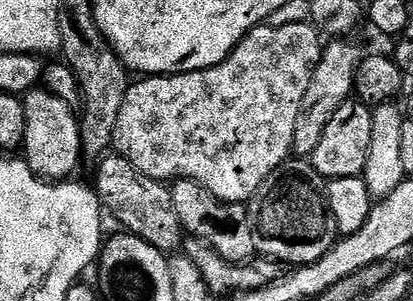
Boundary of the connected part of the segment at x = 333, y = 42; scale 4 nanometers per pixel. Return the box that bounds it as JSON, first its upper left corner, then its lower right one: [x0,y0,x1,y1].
[292,38,363,157]

